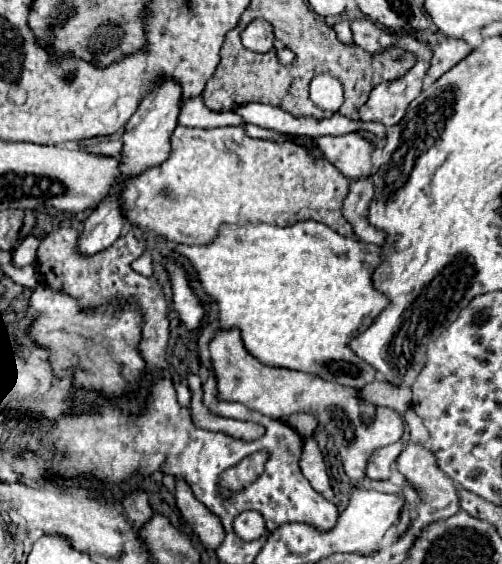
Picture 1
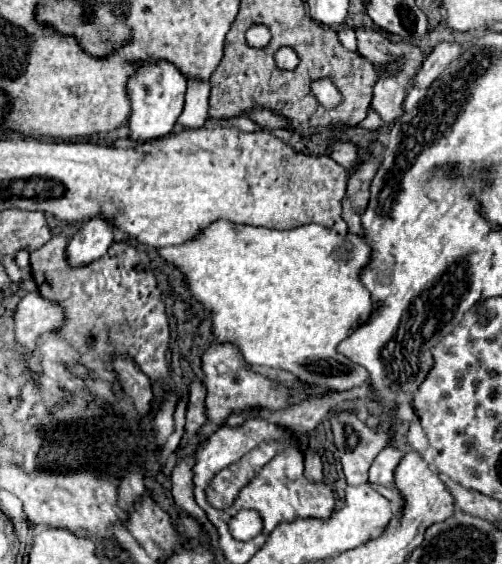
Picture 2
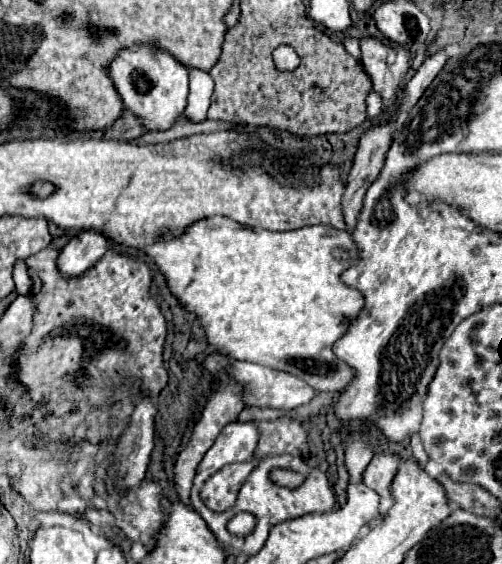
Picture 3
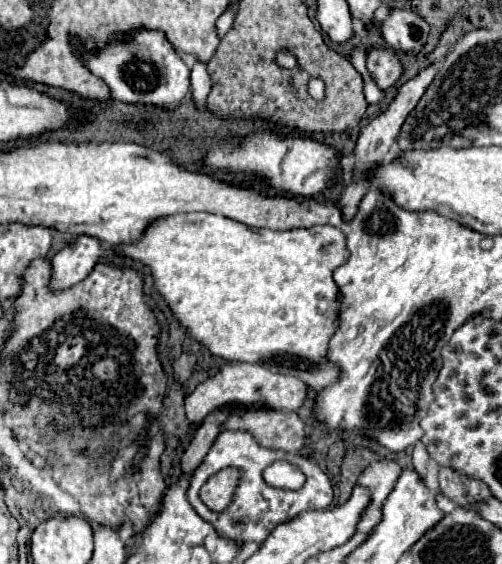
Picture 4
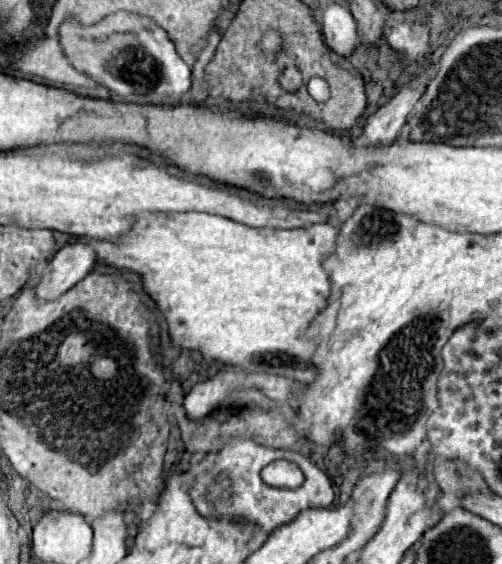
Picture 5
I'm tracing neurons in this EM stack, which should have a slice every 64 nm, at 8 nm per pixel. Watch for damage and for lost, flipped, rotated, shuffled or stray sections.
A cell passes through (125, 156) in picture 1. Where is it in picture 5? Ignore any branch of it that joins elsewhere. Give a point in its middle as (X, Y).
(131, 55)

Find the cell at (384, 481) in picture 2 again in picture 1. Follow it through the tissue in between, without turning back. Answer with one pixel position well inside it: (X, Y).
(379, 464)

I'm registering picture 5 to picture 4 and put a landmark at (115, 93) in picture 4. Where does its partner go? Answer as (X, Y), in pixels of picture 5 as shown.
(115, 93)

